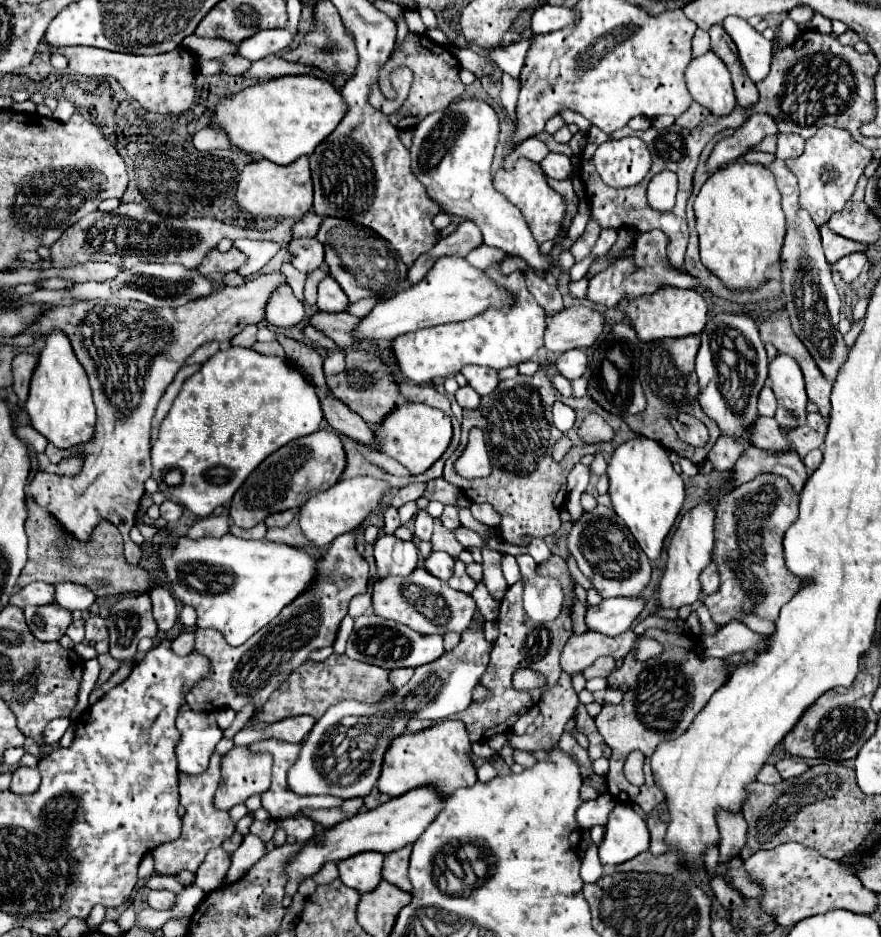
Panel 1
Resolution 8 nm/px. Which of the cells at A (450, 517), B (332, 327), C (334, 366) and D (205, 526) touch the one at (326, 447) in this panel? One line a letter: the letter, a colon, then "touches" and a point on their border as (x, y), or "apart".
A: apart
B: apart
C: apart
D: touches (227, 515)

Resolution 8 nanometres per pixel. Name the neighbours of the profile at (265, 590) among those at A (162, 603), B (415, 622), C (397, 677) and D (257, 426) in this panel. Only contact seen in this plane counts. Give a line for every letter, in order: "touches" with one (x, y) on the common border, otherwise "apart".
A: touches (171, 591)
B: apart
C: apart
D: apart

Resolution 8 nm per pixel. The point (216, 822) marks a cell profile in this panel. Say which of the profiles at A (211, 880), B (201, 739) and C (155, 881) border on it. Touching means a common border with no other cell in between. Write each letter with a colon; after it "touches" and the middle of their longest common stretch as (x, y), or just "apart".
A: touches (205, 856)
B: touches (201, 772)
C: touches (165, 874)

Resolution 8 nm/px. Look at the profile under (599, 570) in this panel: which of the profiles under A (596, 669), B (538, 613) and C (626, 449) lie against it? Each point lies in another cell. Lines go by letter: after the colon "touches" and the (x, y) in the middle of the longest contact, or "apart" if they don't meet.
A: apart
B: apart
C: touches (631, 534)

